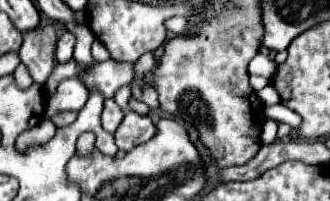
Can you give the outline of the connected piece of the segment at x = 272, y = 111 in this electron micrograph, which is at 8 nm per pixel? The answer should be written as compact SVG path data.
M278 103L278 105L272 105L272 107L266 107L264 109L264 115L268 117L268 119L274 119L274 121L278 121L278 123L288 123L290 127L300 127L300 123L302 123L302 117L296 113L296 111L292 111L292 109L288 109L286 105L282 105L282 103Z

